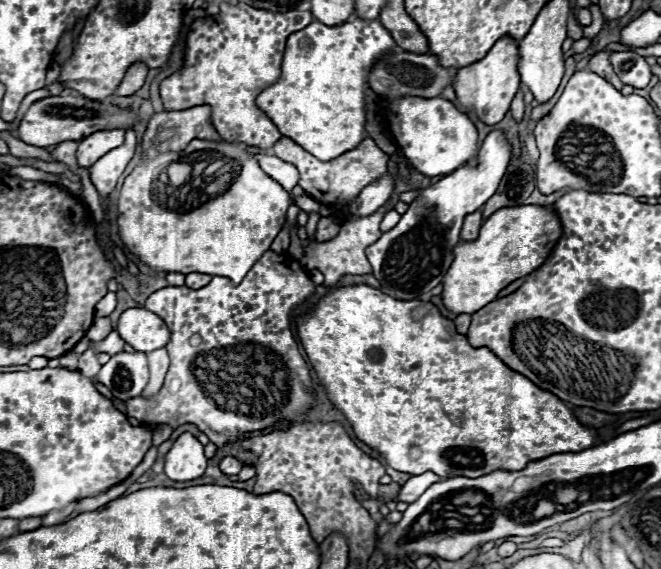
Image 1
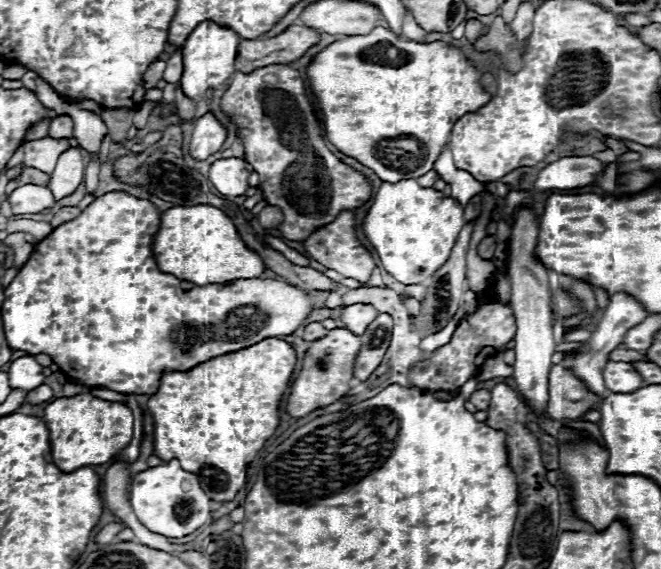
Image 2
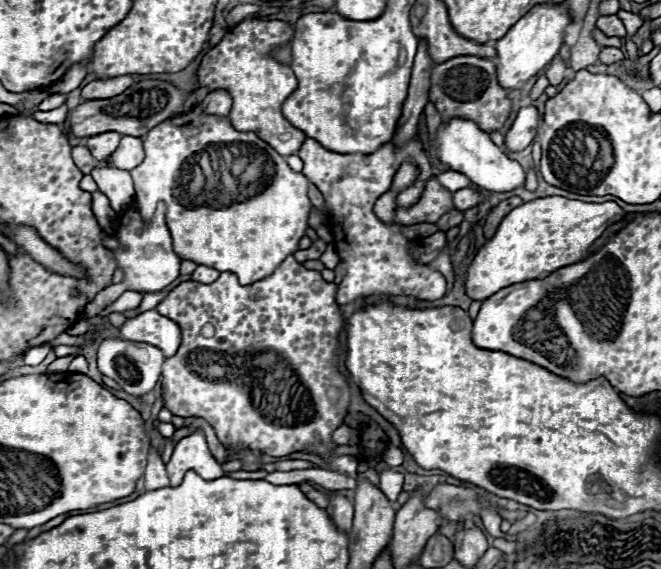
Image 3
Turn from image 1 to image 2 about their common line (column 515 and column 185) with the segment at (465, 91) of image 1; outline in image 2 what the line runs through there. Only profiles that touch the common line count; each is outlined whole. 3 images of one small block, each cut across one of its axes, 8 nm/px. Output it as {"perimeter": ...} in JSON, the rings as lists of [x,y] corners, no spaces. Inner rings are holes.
{"perimeter":[[[202,22],[198,28],[194,28],[182,46],[184,72],[178,82],[182,92],[190,100],[196,100],[206,90],[224,84],[234,74],[234,58],[238,52],[238,44],[240,44],[238,34],[234,34],[230,28],[222,28],[214,22]]]}

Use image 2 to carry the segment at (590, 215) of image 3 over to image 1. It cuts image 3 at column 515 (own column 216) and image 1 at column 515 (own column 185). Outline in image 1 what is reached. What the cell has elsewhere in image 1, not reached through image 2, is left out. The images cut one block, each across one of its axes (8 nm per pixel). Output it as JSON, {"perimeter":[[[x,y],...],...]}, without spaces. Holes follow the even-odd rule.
{"perimeter":[[[512,206],[500,208],[490,216],[476,240],[462,242],[454,248],[454,262],[442,280],[442,302],[454,314],[474,314],[490,304],[496,294],[510,282],[524,278],[540,264],[562,236],[562,226],[556,212],[548,206]]]}

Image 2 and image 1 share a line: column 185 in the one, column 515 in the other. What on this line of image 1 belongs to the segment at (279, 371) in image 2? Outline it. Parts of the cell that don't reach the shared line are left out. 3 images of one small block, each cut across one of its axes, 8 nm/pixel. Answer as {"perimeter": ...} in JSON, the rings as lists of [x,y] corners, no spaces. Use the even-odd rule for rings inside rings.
{"perimeter":[[[354,284],[354,286],[342,286],[334,288],[328,292],[324,298],[320,298],[306,314],[296,318],[296,328],[298,328],[298,338],[308,354],[308,360],[318,376],[318,382],[324,386],[328,400],[346,416],[352,432],[356,434],[358,440],[362,440],[366,446],[372,450],[380,452],[386,458],[386,464],[392,466],[398,472],[408,472],[412,476],[418,476],[422,472],[434,472],[440,478],[450,478],[450,476],[484,476],[486,472],[494,470],[518,470],[524,468],[528,462],[542,460],[546,456],[558,454],[558,452],[580,452],[582,448],[590,448],[596,442],[596,430],[582,426],[576,416],[572,414],[570,408],[564,406],[562,400],[558,400],[554,394],[540,390],[536,384],[526,380],[526,376],[510,370],[498,356],[494,356],[488,348],[472,348],[466,340],[466,336],[456,332],[456,326],[452,320],[444,318],[438,308],[430,302],[420,302],[420,300],[396,300],[392,296],[382,294],[380,290],[366,286],[366,284]],[[412,448],[420,448],[420,456],[416,460],[410,458]]]}

